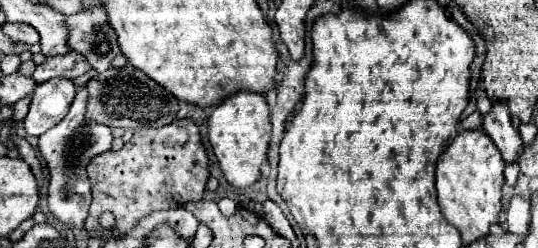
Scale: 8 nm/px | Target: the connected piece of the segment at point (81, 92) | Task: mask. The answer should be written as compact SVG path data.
M78 87L76 96L68 115L56 127L48 129L40 139L40 153L46 161L48 151L48 169L50 169L50 185L48 185L48 211L62 223L84 229L84 221L88 217L88 207L92 201L90 183L86 177L86 167L92 157L110 151L112 147L112 129L108 125L98 125L94 121L86 121L86 104L88 91L86 87Z

